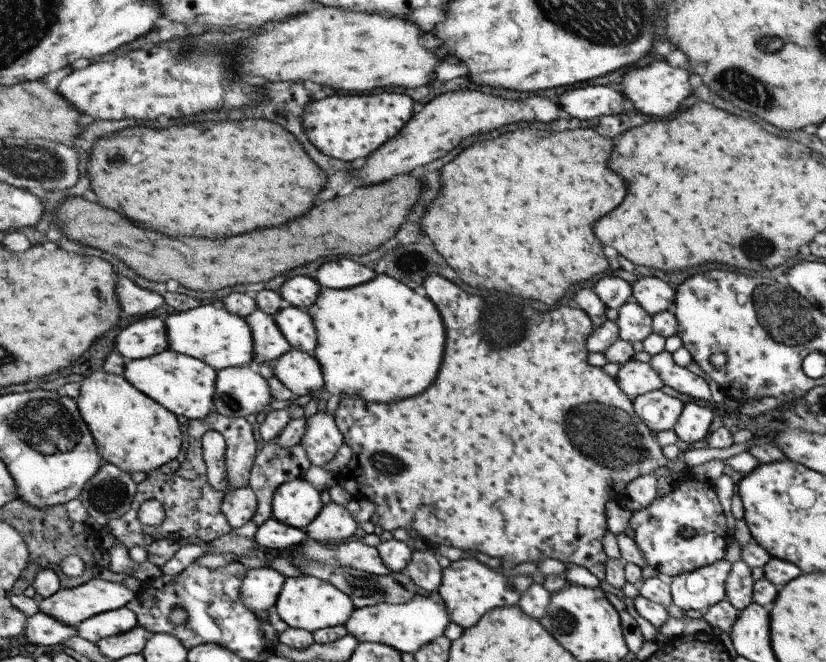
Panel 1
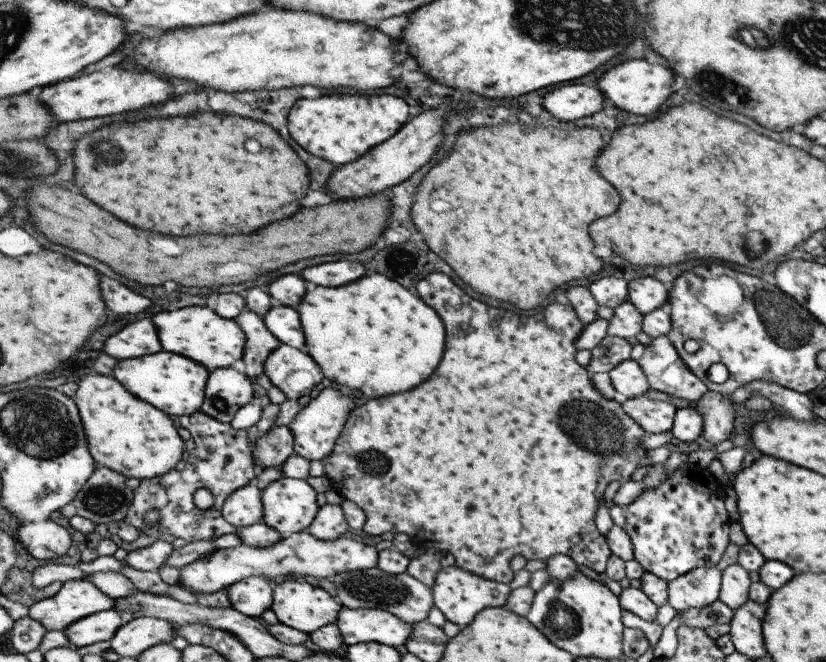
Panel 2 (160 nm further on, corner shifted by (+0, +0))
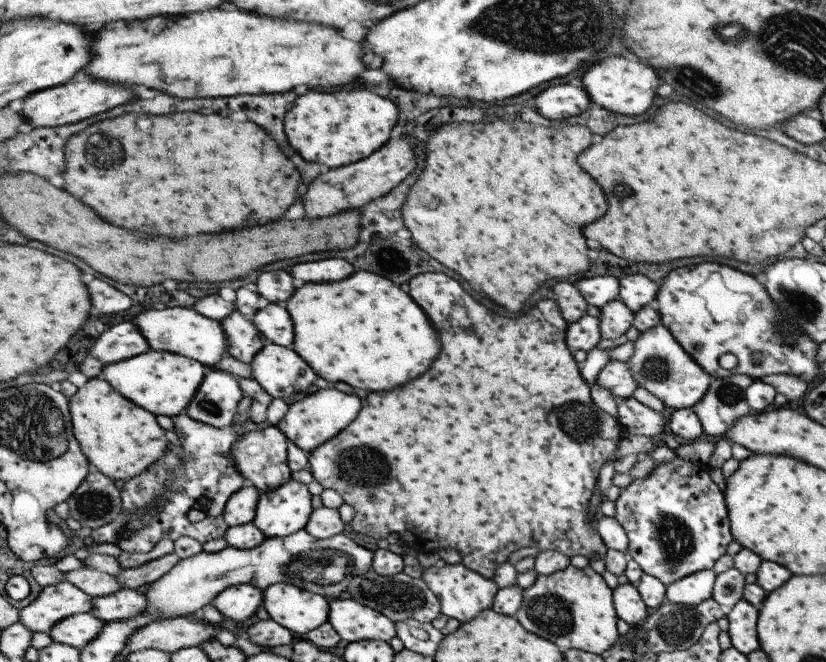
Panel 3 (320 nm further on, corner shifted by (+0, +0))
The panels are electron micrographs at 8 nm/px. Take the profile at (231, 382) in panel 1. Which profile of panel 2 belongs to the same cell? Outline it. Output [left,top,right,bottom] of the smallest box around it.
[201,367,257,423]

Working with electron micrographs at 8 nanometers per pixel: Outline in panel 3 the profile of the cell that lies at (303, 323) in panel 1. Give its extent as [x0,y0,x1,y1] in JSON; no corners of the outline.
[253,303,294,348]

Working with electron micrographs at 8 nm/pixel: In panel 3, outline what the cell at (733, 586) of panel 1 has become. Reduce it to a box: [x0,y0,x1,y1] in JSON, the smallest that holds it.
[711,567,745,611]

